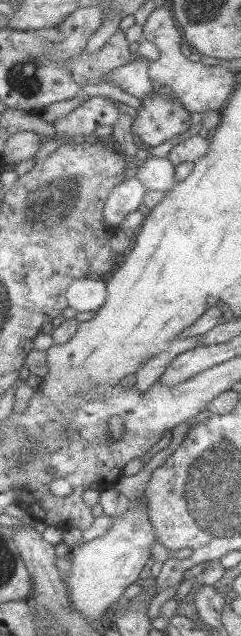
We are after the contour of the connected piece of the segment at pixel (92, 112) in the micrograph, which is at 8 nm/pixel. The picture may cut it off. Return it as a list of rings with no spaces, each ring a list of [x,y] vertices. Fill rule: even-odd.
[[[106,97],[91,98],[74,108],[66,116],[53,122],[57,135],[55,138],[71,138],[83,135],[92,138],[94,131],[102,125],[114,126],[120,117],[116,103]]]

